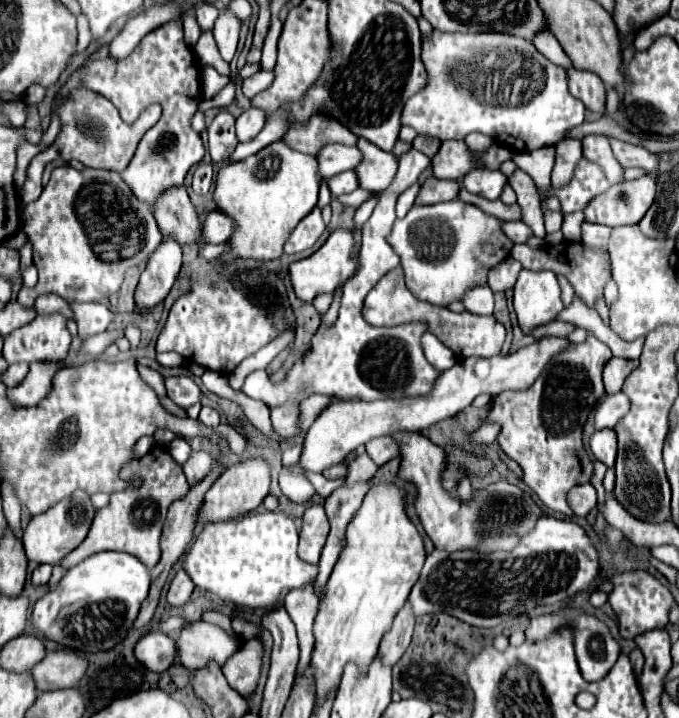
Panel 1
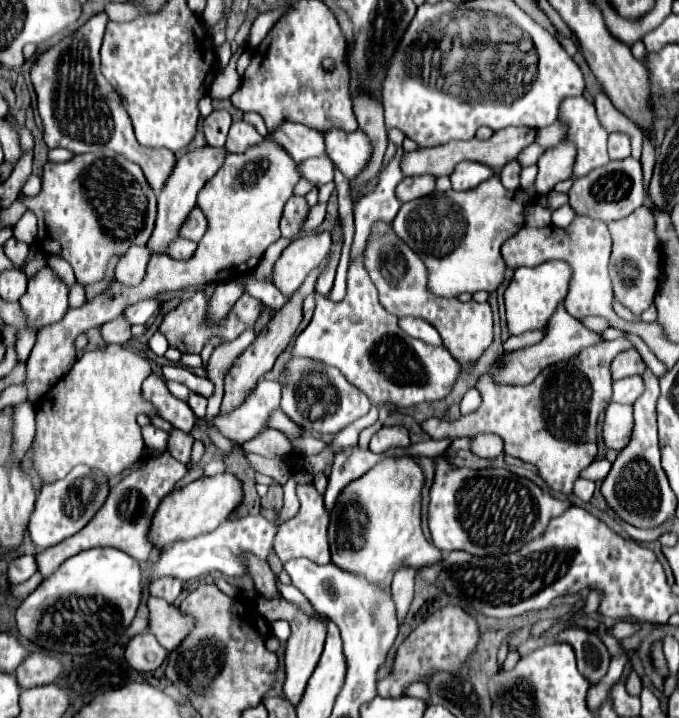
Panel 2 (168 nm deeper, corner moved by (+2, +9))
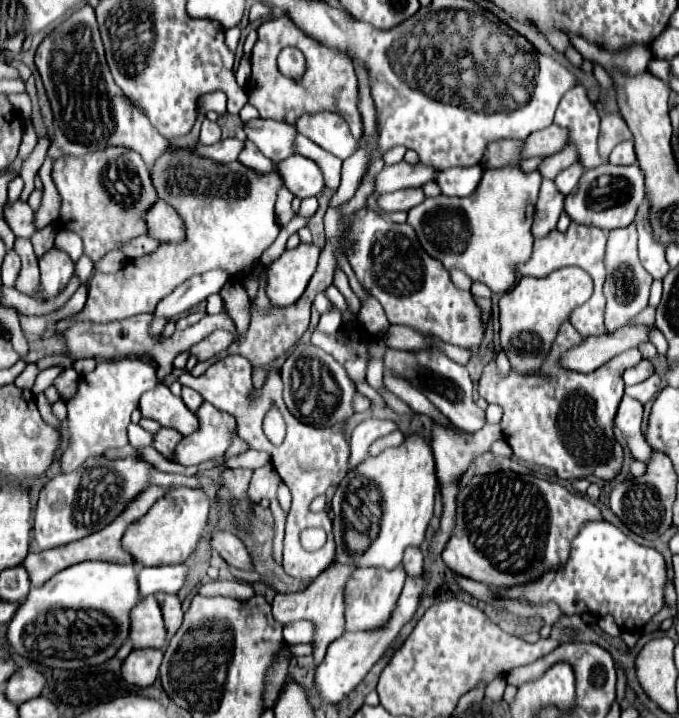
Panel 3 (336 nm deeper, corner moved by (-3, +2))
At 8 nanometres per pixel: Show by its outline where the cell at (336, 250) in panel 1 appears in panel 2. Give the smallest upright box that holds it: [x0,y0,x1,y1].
[273,234,331,296]

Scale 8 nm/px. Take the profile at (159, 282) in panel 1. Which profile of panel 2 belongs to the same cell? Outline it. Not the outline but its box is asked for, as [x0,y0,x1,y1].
[147,146,227,254]

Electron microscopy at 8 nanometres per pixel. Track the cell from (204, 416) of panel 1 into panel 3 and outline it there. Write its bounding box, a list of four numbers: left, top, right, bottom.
[182,387,204,411]

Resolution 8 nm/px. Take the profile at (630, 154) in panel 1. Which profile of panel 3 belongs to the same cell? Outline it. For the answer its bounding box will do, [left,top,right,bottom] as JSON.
[610,141,636,165]

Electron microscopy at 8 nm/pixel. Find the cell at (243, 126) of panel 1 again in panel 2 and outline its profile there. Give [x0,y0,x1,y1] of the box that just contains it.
[225,120,263,154]

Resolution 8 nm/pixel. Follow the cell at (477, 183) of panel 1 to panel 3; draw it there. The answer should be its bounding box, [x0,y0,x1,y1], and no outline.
[436,165,484,197]

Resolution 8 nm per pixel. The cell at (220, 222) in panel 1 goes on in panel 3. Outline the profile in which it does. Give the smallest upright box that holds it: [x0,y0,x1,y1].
[146,201,186,243]

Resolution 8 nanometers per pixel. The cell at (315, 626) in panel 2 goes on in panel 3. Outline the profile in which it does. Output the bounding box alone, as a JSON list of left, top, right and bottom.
[272,563,354,665]

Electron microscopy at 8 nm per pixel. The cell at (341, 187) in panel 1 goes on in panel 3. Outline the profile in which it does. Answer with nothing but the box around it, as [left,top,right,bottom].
[276,155,324,197]

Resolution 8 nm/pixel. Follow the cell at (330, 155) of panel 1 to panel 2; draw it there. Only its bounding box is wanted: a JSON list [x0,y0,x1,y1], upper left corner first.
[269,122,325,162]

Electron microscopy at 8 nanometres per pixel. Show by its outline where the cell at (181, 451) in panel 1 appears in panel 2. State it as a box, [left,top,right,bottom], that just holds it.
[141,426,169,452]

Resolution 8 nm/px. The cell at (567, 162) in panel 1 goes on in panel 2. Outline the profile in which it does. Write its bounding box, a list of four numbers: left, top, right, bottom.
[393,142,575,296]

